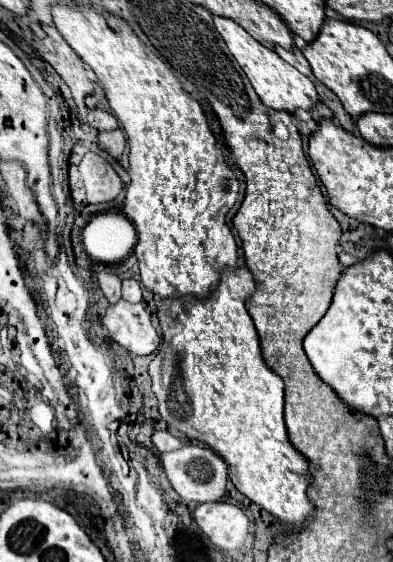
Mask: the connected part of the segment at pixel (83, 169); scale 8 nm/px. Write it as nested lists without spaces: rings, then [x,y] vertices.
[[[87,152],[79,164],[79,172],[83,176],[87,200],[91,204],[111,202],[121,190],[123,182],[113,166],[95,152]]]

